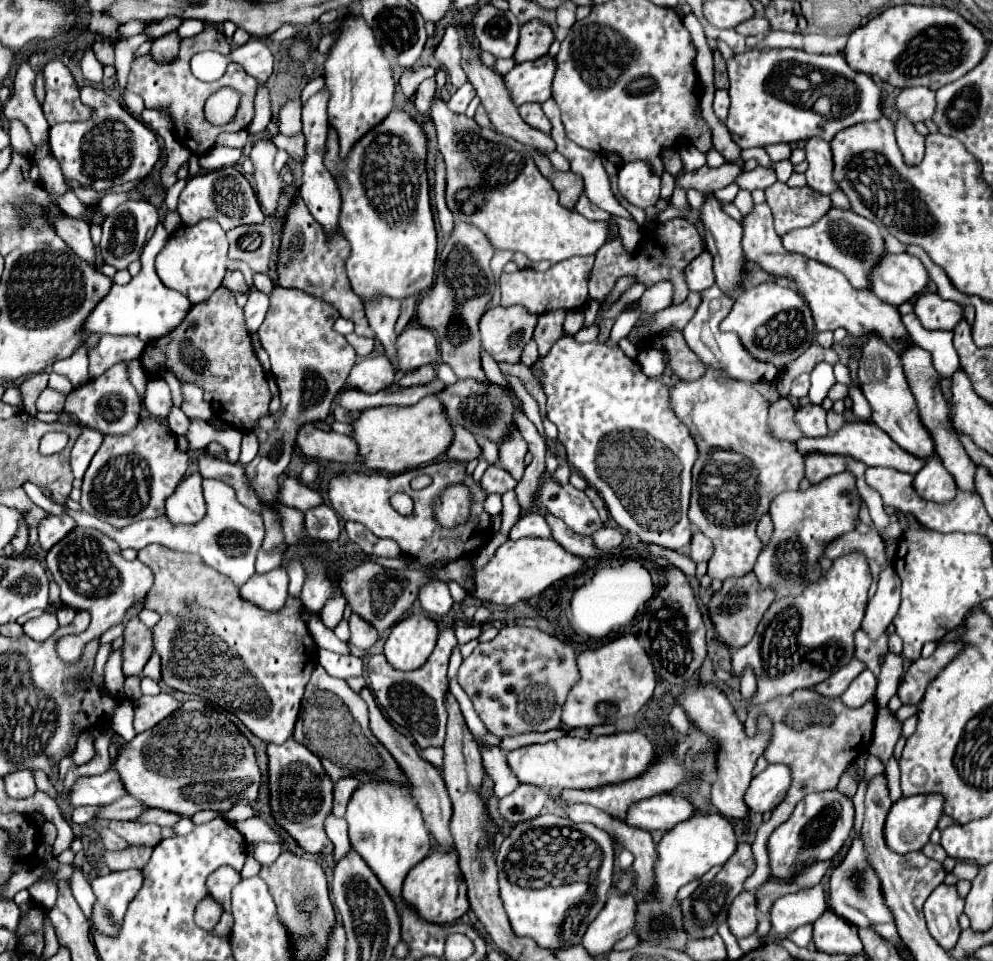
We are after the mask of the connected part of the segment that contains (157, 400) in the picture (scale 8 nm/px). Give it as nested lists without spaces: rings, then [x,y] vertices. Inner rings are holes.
[[[163,378],[147,382],[147,396],[145,396],[143,404],[149,410],[149,414],[157,416],[159,420],[167,420],[167,416],[173,408],[173,402],[171,402],[169,386]]]

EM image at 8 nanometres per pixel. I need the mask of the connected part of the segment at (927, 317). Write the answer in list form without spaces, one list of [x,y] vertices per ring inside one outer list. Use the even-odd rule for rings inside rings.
[[[923,292],[913,300],[913,312],[929,330],[953,328],[963,318],[963,310],[953,300],[943,300],[937,292]]]

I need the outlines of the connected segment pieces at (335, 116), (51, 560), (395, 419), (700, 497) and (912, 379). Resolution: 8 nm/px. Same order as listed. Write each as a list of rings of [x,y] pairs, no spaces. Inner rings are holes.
[[[357,16],[357,20],[349,20],[349,28],[337,36],[329,58],[325,60],[325,88],[329,90],[329,126],[337,132],[339,158],[345,160],[353,144],[357,144],[357,140],[381,124],[393,110],[395,82],[391,64],[383,56],[371,28],[367,28],[361,16]]]
[[[75,526],[47,552],[47,568],[61,588],[61,602],[65,606],[91,612],[91,624],[83,634],[67,635],[57,642],[59,658],[67,664],[77,662],[83,656],[85,644],[89,640],[101,636],[113,624],[119,624],[131,604],[145,602],[145,596],[153,586],[153,572],[145,564],[139,560],[123,560],[119,544],[93,528]]]
[[[425,396],[413,406],[367,408],[361,412],[359,420],[355,420],[353,426],[353,438],[357,440],[359,452],[365,458],[363,468],[369,472],[407,472],[429,462],[435,462],[449,448],[449,420],[437,396]]]
[[[707,372],[697,382],[677,382],[669,392],[669,404],[675,416],[689,428],[699,450],[693,466],[689,520],[715,544],[707,574],[717,580],[725,580],[729,576],[743,576],[745,572],[753,570],[757,556],[763,550],[763,544],[757,538],[759,518],[769,510],[769,502],[777,494],[799,488],[799,480],[803,478],[803,456],[797,452],[793,442],[775,438],[771,434],[767,424],[769,402],[747,382],[719,384],[717,374]]]
[[[907,342],[905,344],[905,350],[901,352],[901,362],[903,362],[903,370],[905,370],[905,376],[907,376],[907,382],[909,382],[909,388],[915,396],[915,402],[917,402],[917,408],[919,408],[919,418],[921,418],[921,424],[925,426],[925,430],[931,434],[933,442],[935,442],[935,454],[943,460],[943,466],[949,470],[949,474],[955,478],[957,486],[963,490],[963,492],[971,492],[971,494],[977,494],[977,488],[975,488],[975,470],[977,470],[977,464],[973,464],[973,460],[969,460],[961,440],[957,438],[957,432],[951,428],[949,424],[949,410],[947,410],[947,400],[939,388],[939,374],[937,370],[933,368],[933,358],[927,350],[923,350],[921,346],[917,346],[915,342]]]

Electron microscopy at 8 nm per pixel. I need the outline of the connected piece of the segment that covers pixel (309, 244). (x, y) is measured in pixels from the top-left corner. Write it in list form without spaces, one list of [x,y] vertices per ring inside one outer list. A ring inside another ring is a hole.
[[[295,196],[281,226],[281,242],[275,264],[275,284],[285,288],[299,288],[321,300],[327,300],[341,312],[343,318],[355,322],[355,334],[371,338],[373,330],[367,324],[365,308],[359,296],[349,288],[349,280],[345,276],[347,256],[349,256],[349,242],[343,236],[343,232],[337,230],[333,236],[327,236],[325,228],[305,208],[305,202],[299,196]]]

